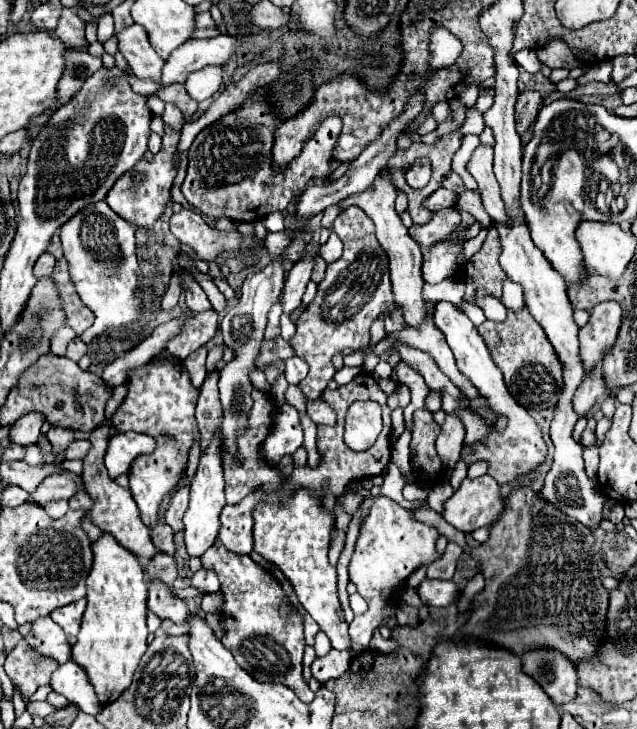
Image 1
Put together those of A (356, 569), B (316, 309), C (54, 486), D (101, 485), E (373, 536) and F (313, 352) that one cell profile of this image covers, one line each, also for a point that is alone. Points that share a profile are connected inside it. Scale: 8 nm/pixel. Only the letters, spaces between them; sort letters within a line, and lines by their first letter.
A E
B F
C
D

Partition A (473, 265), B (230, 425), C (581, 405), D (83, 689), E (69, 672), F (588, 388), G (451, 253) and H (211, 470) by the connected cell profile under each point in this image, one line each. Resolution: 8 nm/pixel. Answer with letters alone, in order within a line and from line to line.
A
B
C F
D E
G
H

